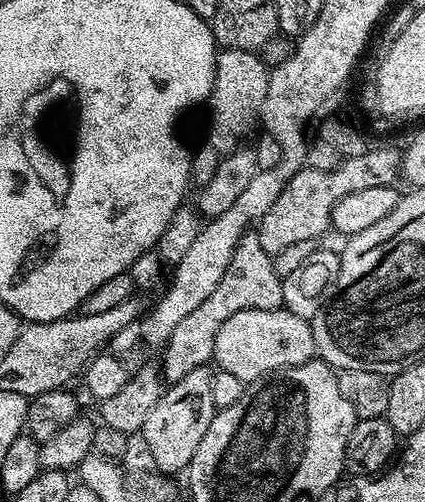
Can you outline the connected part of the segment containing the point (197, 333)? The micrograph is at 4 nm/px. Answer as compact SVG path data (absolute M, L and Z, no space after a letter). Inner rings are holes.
M248 231L240 239L232 255L232 263L228 263L228 271L224 271L224 279L220 279L216 291L212 291L212 295L208 295L208 299L204 299L204 303L200 303L196 311L191 311L167 339L160 353L161 376L167 382L179 381L184 379L184 375L188 375L188 371L196 371L198 365L209 366L214 356L216 331L224 323L224 319L232 319L236 311L272 311L281 308L282 277L276 275L274 258L271 253L264 251L264 247L260 247L257 232Z

